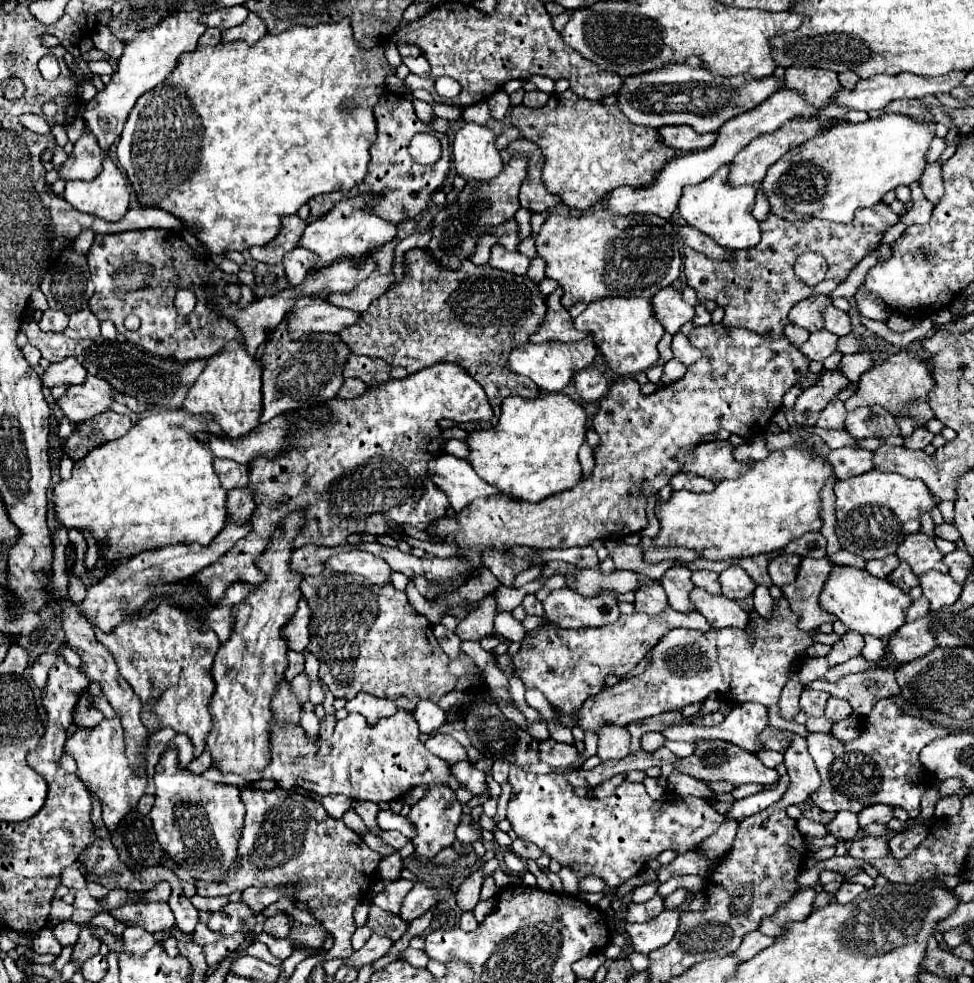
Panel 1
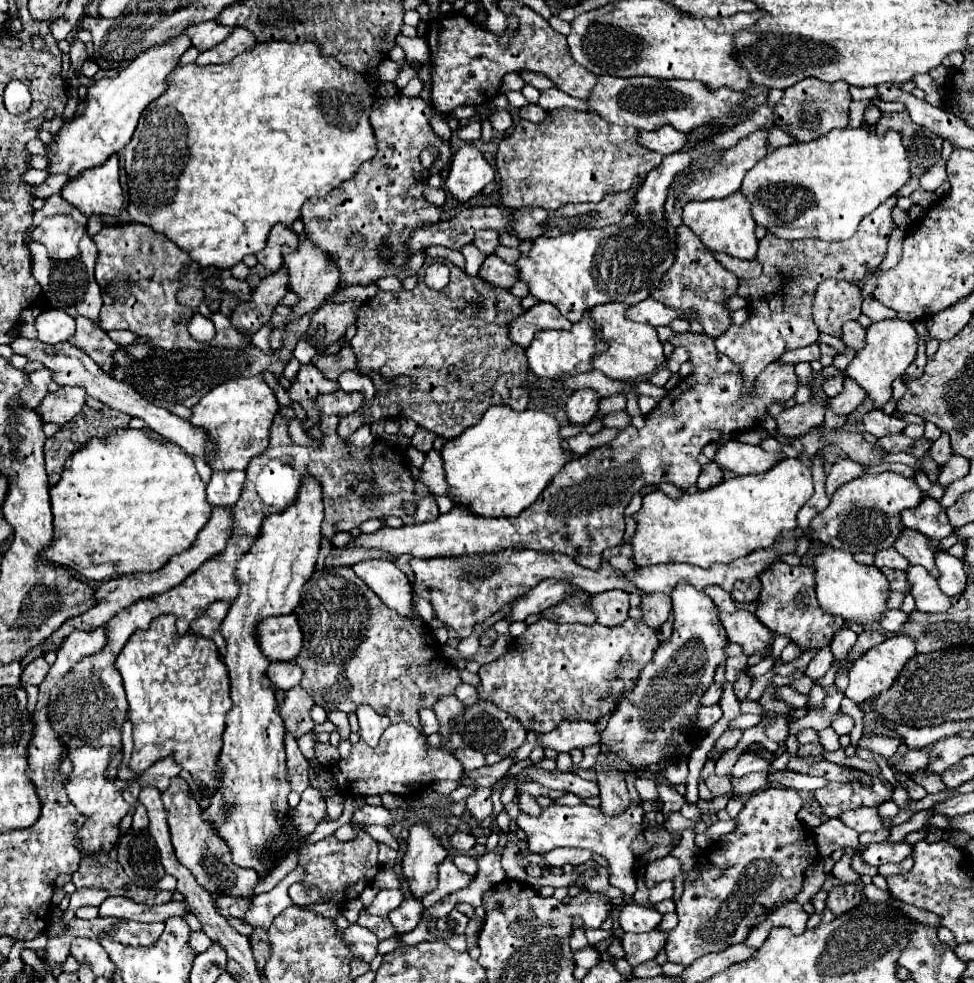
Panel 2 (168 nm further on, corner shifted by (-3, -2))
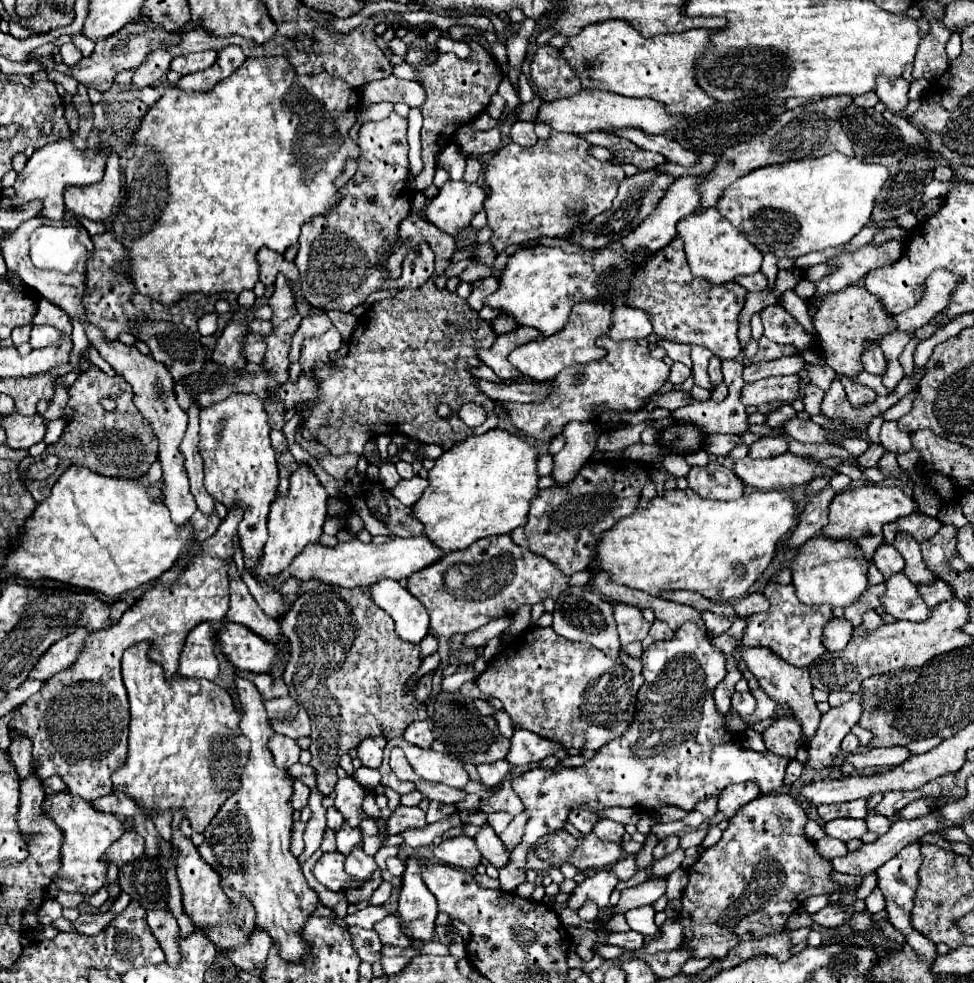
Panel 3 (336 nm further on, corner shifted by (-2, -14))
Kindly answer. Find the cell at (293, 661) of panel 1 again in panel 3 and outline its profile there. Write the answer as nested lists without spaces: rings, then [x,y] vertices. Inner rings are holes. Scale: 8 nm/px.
[[[249,674],[249,680],[257,686],[259,694],[263,696],[263,700],[271,700],[271,698],[281,698],[287,696],[287,686],[283,680],[273,680],[269,674]]]

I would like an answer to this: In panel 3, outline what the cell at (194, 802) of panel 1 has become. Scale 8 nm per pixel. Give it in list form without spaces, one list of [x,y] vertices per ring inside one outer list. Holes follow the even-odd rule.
[[[173,830],[173,844],[181,850],[177,858],[177,878],[181,882],[183,892],[183,912],[191,918],[193,926],[205,932],[205,936],[215,944],[219,952],[247,944],[247,938],[255,930],[255,912],[249,900],[243,898],[239,904],[227,900],[227,896],[223,896],[223,890],[219,886],[219,874],[207,866],[207,862],[199,856],[193,842],[185,838],[179,830]]]

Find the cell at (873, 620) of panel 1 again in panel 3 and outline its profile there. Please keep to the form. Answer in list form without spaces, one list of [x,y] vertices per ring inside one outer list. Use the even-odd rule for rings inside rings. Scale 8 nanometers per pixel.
[[[813,536],[807,540],[791,560],[793,586],[801,602],[811,606],[849,606],[867,590],[869,560],[863,560],[863,552],[851,544],[851,540],[827,540],[827,536]]]

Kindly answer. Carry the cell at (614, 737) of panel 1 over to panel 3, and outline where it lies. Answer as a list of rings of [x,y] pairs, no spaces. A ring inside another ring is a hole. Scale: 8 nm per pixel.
[[[599,820],[593,828],[593,832],[601,838],[601,840],[621,840],[623,834],[625,834],[625,826],[619,824],[619,822],[613,822],[613,820]]]

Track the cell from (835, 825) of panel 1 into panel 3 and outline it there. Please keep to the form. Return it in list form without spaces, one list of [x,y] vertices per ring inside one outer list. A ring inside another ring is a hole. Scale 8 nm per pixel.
[[[829,836],[817,840],[817,842],[815,842],[815,848],[817,848],[817,852],[819,852],[825,860],[833,860],[833,858],[837,858],[837,856],[845,856],[845,854],[847,854],[845,842],[835,840],[835,838],[829,838]]]

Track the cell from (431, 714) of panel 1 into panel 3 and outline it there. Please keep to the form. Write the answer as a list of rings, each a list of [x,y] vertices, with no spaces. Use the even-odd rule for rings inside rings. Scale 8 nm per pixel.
[[[423,720],[423,722],[415,722],[411,724],[411,728],[407,728],[407,732],[403,734],[403,738],[419,748],[431,748],[433,742],[433,730],[431,730],[431,722]]]

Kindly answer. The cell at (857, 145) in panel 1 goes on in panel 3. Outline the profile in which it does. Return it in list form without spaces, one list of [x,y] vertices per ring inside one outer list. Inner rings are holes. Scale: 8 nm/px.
[[[831,152],[821,158],[769,164],[741,176],[731,186],[727,186],[723,190],[723,196],[719,196],[715,208],[739,230],[739,234],[751,240],[751,244],[755,244],[761,254],[771,252],[777,258],[797,260],[809,252],[841,246],[849,242],[865,224],[869,224],[873,202],[881,194],[887,174],[889,170],[881,164],[863,164],[859,158],[849,158],[841,152]]]

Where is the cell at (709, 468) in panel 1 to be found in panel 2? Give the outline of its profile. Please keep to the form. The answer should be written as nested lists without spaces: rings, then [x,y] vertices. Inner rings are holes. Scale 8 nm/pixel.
[[[730,440],[716,450],[714,462],[732,474],[762,474],[770,470],[782,454],[764,452],[760,446],[742,444],[740,440]]]

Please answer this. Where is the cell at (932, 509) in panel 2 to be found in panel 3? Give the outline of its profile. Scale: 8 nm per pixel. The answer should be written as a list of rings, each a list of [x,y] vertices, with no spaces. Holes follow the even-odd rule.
[[[911,514],[907,518],[899,518],[891,524],[885,524],[883,540],[885,540],[885,544],[893,544],[893,536],[897,532],[909,532],[917,542],[923,542],[923,540],[931,538],[933,534],[937,534],[939,528],[941,528],[941,522],[937,518],[931,518],[925,514]]]

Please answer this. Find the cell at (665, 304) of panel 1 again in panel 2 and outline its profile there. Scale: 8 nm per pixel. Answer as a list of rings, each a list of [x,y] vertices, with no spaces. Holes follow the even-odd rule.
[[[646,298],[628,310],[628,318],[634,322],[644,322],[644,324],[658,328],[658,326],[668,326],[672,320],[680,318],[680,312],[676,312],[676,308],[668,308],[652,298]]]

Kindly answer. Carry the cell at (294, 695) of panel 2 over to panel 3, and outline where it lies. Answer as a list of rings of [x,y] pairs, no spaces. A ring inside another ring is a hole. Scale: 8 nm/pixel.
[[[273,734],[269,740],[269,748],[271,754],[275,756],[275,764],[279,764],[279,768],[287,770],[289,766],[293,766],[299,760],[299,752],[301,748],[297,746],[295,740],[281,736],[281,734]]]

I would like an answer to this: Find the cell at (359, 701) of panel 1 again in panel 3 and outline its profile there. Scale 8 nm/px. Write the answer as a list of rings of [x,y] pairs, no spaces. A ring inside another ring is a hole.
[[[383,736],[379,738],[365,738],[359,746],[357,746],[357,754],[359,760],[363,762],[363,766],[367,768],[379,768],[381,760],[383,760],[383,748],[385,748],[387,740]]]

